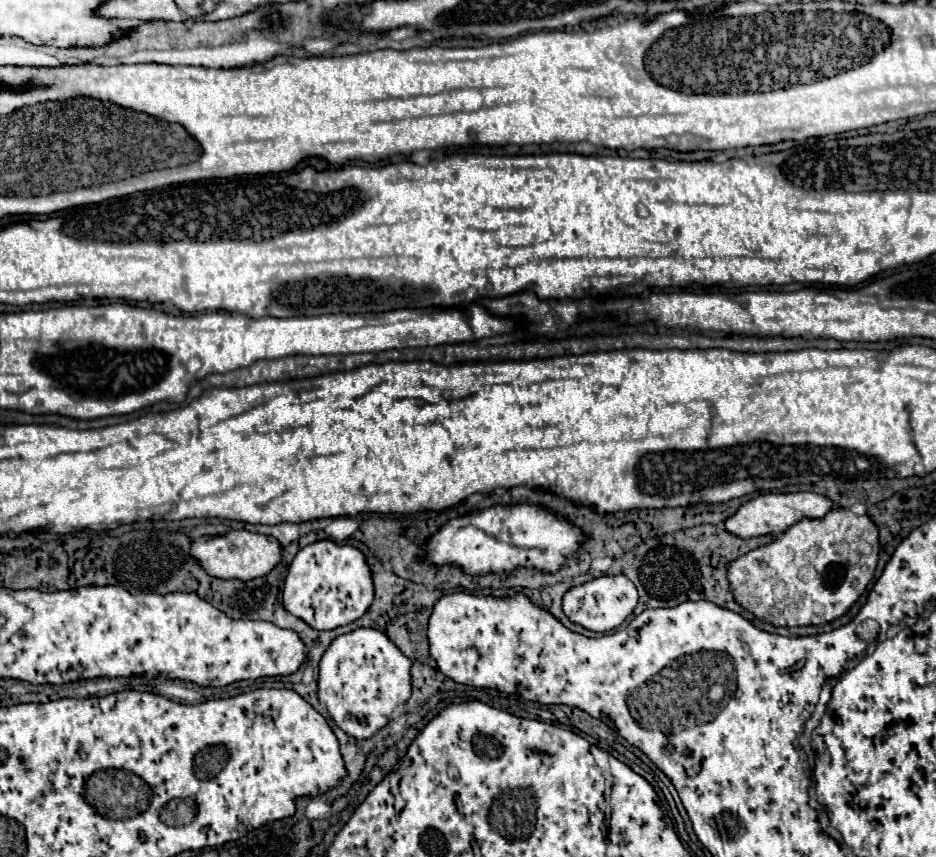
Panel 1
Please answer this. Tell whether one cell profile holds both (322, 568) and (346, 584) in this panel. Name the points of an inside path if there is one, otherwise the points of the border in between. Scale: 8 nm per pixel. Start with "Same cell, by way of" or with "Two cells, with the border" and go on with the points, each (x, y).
Same cell, by way of (334, 579)

